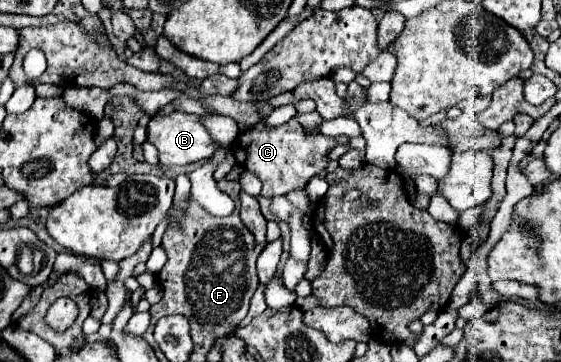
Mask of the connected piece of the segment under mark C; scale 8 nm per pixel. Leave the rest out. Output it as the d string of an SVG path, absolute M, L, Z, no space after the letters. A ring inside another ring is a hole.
M257 101L255 105L261 119L253 127L239 133L239 137L231 145L231 153L235 155L241 167L245 167L261 179L263 197L273 199L277 195L287 195L295 189L303 189L313 175L327 169L329 151L335 145L343 145L349 141L349 137L325 137L321 133L305 133L305 129L299 125L295 117L289 119L285 125L269 127L265 121L275 107L269 101Z

